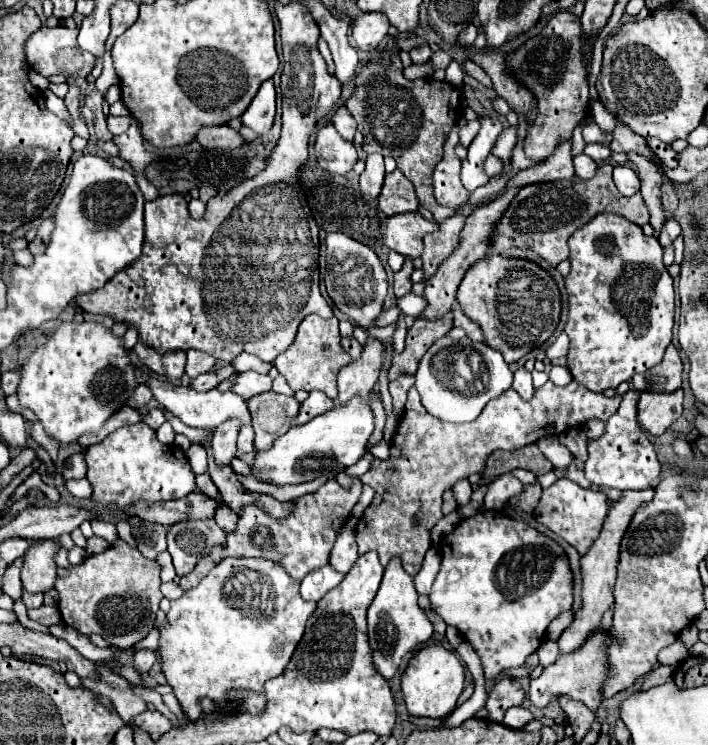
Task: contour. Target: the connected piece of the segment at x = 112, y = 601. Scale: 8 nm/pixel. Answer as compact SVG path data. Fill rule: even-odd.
M117 538L117 542L111 548L107 548L101 554L95 554L91 558L85 558L83 564L71 566L67 576L57 578L57 582L55 582L55 588L59 592L57 606L59 606L59 612L63 616L63 622L67 626L73 626L75 630L79 630L85 636L99 634L105 640L119 640L119 644L113 644L117 648L127 650L127 648L135 646L153 628L155 612L159 610L159 602L163 600L163 594L159 590L159 586L161 586L159 572L161 572L159 562L151 562L151 560L143 558L139 550L131 548L125 540Z

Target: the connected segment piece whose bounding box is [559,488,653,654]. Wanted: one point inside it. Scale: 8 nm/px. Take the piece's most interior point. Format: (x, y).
(599, 566)

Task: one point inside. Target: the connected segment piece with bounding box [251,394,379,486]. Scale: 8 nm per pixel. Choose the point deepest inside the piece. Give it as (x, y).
(337, 438)

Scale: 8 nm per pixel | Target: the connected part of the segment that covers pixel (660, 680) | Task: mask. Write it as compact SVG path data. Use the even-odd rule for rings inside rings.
M659 666L656 670L650 673L650 677L647 675L646 680L642 684L640 690L647 690L650 687L661 685L672 679L673 670L669 666Z

